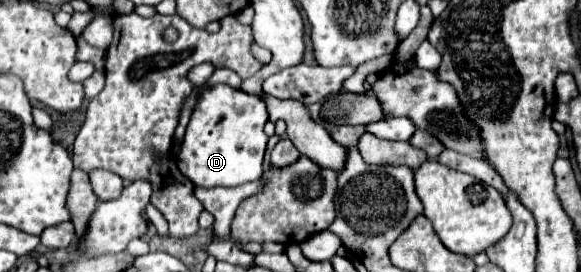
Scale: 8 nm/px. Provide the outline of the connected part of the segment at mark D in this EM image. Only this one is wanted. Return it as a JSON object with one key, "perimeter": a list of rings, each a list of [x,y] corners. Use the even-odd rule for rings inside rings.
{"perimeter":[[[223,83],[205,89],[193,109],[181,149],[177,153],[179,171],[195,185],[205,187],[235,187],[261,179],[265,145],[269,139],[263,131],[265,123],[267,105],[263,95],[249,95],[241,89],[233,89]]]}

